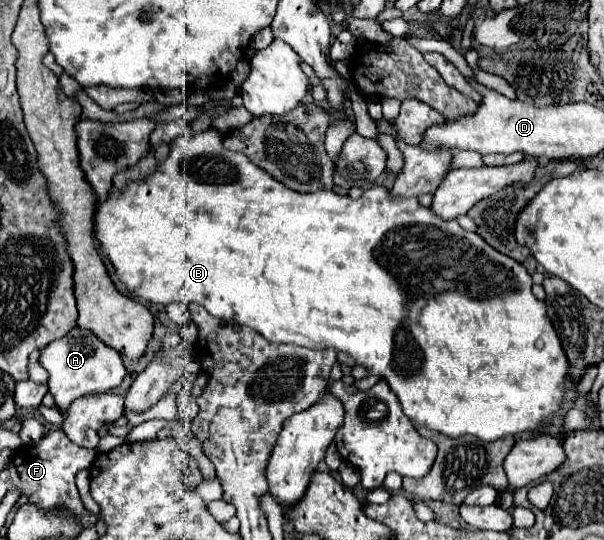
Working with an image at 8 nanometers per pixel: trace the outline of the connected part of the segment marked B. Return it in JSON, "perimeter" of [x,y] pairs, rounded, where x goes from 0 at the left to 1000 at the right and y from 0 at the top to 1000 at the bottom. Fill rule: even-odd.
{"perimeter":[[[343,239],[336,246],[320,246],[316,254],[300,250],[296,257],[286,257],[280,287],[237,335],[217,335],[204,350],[184,346],[177,369],[161,372],[157,380],[157,439],[190,494],[197,520],[224,550],[270,565],[329,561],[349,583],[409,602],[452,635],[488,635],[512,646],[551,643],[558,650],[571,650],[584,657],[594,676],[611,680],[618,694],[637,698],[647,724],[657,731],[667,765],[687,787],[720,794],[743,809],[786,806],[800,817],[823,817],[826,809],[849,806],[856,813],[856,806],[889,794],[929,757],[942,669],[906,587],[902,561],[889,557],[879,543],[882,520],[873,498],[853,480],[820,465],[790,431],[763,424],[757,409],[727,406],[710,383],[697,383],[690,365],[651,369],[631,343],[608,350],[591,372],[555,354],[492,357],[432,317],[409,294],[409,287],[376,280],[369,272],[369,250],[356,239]]]}

